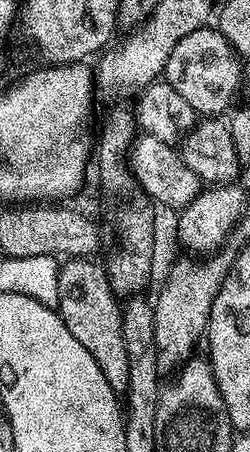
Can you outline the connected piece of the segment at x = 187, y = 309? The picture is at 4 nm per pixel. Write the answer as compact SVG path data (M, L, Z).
M229 246L222 247L220 250L212 253L205 260L181 260L169 272L169 277L165 280L165 285L161 288L157 300L153 304L153 313L155 314L155 346L157 347L157 361L161 367L162 373L169 374L174 370L194 359L197 343L202 343L209 326L209 315L211 306L223 286L223 282L229 273L229 267L233 264L234 249Z

